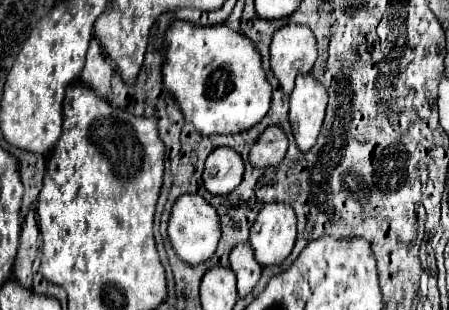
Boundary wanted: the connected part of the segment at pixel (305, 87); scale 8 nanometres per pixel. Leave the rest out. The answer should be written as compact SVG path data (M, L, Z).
M313 74L299 76L295 80L295 88L291 92L289 120L297 146L303 152L307 152L319 136L325 118L327 100L329 100L327 88L321 82L317 82Z

